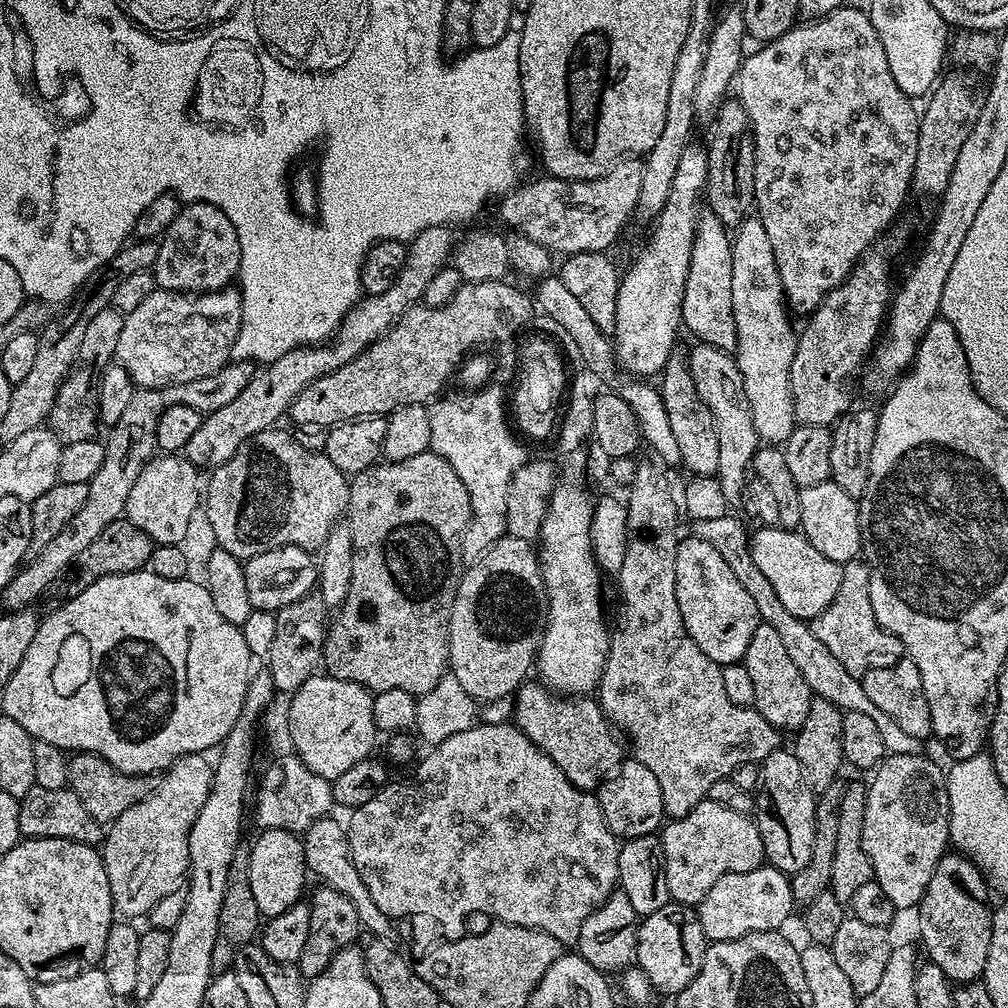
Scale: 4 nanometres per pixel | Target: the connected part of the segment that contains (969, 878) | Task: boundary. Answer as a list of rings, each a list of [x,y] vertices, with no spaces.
[[[945,853],[939,860],[926,894],[917,905],[916,914],[920,940],[928,951],[927,959],[946,974],[949,982],[959,986],[979,981],[984,975],[986,958],[990,954],[992,910],[986,904],[987,881],[975,861],[953,853]]]

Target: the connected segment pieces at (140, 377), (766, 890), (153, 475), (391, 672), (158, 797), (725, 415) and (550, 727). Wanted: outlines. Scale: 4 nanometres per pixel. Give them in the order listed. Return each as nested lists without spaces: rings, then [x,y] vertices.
[[[235,287],[195,294],[157,290],[141,302],[138,310],[124,316],[115,359],[130,374],[136,388],[165,388],[171,384],[194,382],[194,378],[206,378],[206,374],[214,374],[229,363],[241,322],[242,298]]]
[[[761,866],[738,874],[722,874],[710,894],[698,905],[702,930],[709,941],[737,940],[751,932],[774,932],[783,929],[794,909],[792,881],[771,866]]]
[[[157,454],[138,474],[137,481],[130,489],[130,498],[126,498],[124,516],[142,534],[152,540],[153,545],[179,544],[183,545],[184,535],[192,524],[192,515],[196,507],[202,504],[201,473],[196,465],[191,464],[183,454]]]
[[[429,450],[422,454],[414,454],[414,458],[377,462],[366,470],[362,470],[357,476],[351,477],[348,486],[346,522],[351,525],[354,534],[354,578],[350,578],[350,594],[346,594],[346,602],[335,613],[334,619],[326,629],[322,664],[327,675],[342,678],[346,682],[358,682],[358,686],[367,688],[373,694],[382,690],[406,690],[411,696],[419,698],[433,690],[444,674],[449,671],[448,619],[460,585],[464,535],[471,521],[470,494],[466,494],[466,486],[462,486],[462,478],[454,474],[454,466],[450,466],[450,462],[446,462],[446,458],[442,458],[437,452]]]
[[[204,754],[183,756],[173,762],[160,776],[160,785],[142,802],[130,806],[126,814],[113,820],[102,841],[102,855],[106,866],[106,878],[110,878],[110,894],[115,911],[121,917],[147,917],[148,912],[166,894],[177,891],[188,874],[188,835],[190,826],[194,826],[194,818],[198,818],[198,810],[202,810],[206,802],[206,794],[210,794],[212,785],[213,761]]]
[[[693,343],[688,352],[690,376],[694,378],[694,386],[702,402],[710,406],[710,414],[714,414],[714,422],[718,430],[718,470],[716,481],[722,486],[722,494],[726,494],[726,502],[730,506],[743,505],[746,500],[746,489],[750,479],[752,459],[756,451],[762,447],[760,435],[754,430],[754,414],[750,406],[750,398],[746,396],[742,374],[736,365],[733,353],[723,352],[709,344]]]
[[[532,683],[521,684],[515,693],[516,727],[522,729],[546,755],[554,758],[554,762],[558,762],[562,774],[566,774],[574,786],[584,792],[599,789],[626,756],[626,748],[617,729],[604,717],[604,711],[595,699],[560,695],[545,688],[543,683]]]

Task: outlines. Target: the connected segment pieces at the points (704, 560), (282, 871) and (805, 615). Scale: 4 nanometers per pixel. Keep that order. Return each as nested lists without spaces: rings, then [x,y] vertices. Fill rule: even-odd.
[[[688,534],[678,543],[674,578],[678,610],[682,610],[682,622],[690,638],[698,642],[698,650],[721,666],[741,663],[746,646],[750,646],[750,638],[754,638],[754,630],[762,621],[754,598],[750,598],[746,586],[738,582],[738,574],[730,570],[726,558],[722,558],[710,542]]]
[[[263,829],[248,848],[250,858],[250,891],[254,893],[254,902],[258,902],[261,917],[277,916],[290,906],[301,903],[304,892],[304,846],[301,837],[286,830]]]
[[[760,526],[750,536],[754,566],[766,574],[770,586],[778,594],[778,600],[794,618],[815,620],[830,602],[834,602],[834,594],[838,594],[838,586],[842,582],[842,566],[838,562],[830,562],[826,554],[814,550],[803,532],[779,526]]]

